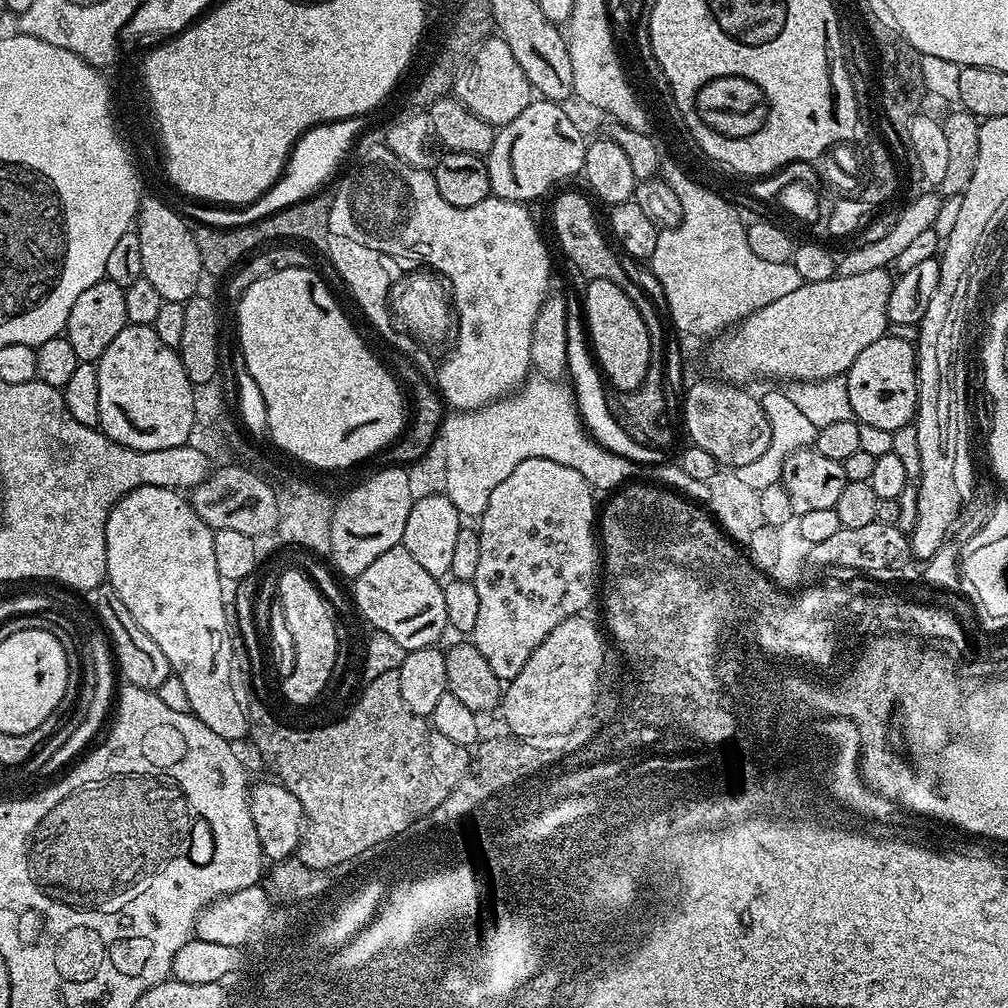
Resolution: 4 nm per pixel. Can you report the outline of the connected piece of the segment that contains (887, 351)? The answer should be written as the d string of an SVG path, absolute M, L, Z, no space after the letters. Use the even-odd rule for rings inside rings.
M885 334L878 342L870 342L858 358L849 366L846 373L846 390L849 391L852 415L861 425L877 427L878 430L899 433L899 428L906 429L916 419L916 404L920 400L920 387L916 377L916 350L911 339L903 340L900 336Z

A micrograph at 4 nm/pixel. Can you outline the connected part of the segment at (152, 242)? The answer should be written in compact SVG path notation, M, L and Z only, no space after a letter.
M141 199L140 210L136 213L134 230L138 234L138 242L142 242L142 270L162 294L164 301L183 304L201 291L200 276L204 267L198 254L198 246L193 229L168 204L160 200Z

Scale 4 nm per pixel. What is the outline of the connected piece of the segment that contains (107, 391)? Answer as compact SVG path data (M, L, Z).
M129 324L124 328L122 334L118 334L118 338L114 338L114 342L110 342L110 346L106 346L106 350L96 364L96 373L98 374L99 427L114 442L118 442L122 446L130 446L130 450L170 450L174 446L188 443L191 427L194 426L194 380L188 377L191 376L189 369L182 366L179 351L166 346L166 342L162 342L162 338L158 338L158 334L152 327L147 324Z

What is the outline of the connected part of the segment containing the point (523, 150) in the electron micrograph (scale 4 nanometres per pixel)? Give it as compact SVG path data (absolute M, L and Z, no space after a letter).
M533 99L532 104L526 106L526 110L518 114L518 118L514 118L514 122L503 125L497 131L494 146L486 157L491 195L500 200L529 202L528 200L538 199L543 192L550 191L559 180L564 180L583 169L586 139L584 140L583 134L580 133L579 126L560 108L563 107L555 100Z

